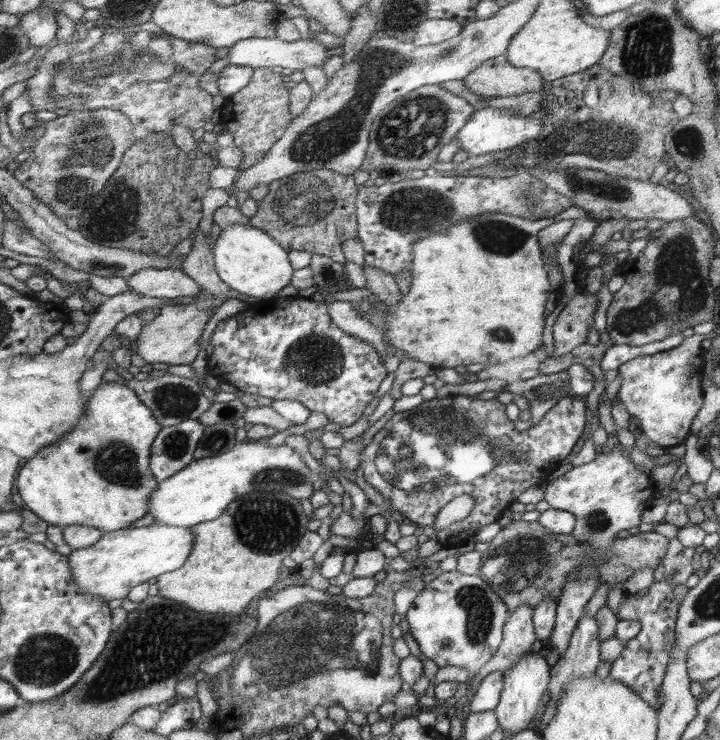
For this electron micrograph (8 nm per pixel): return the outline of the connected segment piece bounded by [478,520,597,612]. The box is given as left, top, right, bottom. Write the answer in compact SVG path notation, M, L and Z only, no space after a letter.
M520 520L519 522L511 522L504 528L502 527L501 532L492 540L492 542L490 542L490 548L483 552L478 576L479 578L482 578L484 582L490 584L492 590L496 591L497 594L499 594L499 598L508 605L508 612L512 612L520 608L520 605L524 605L524 603L530 605L530 607L532 607L532 610L534 610L536 609L536 607L538 607L538 603L543 601L543 598L545 598L545 596L551 596L551 598L553 598L553 600L555 600L556 602L557 599L560 597L560 594L562 594L565 578L567 578L567 573L575 570L575 567L579 566L579 564L588 564L583 562L583 557L581 555L585 554L585 552L589 552L589 554L591 554L591 552L597 552L592 551L591 547L588 547L587 545L578 545L575 540L576 538L572 537L571 534L555 534L549 532L538 522L525 522L522 520Z

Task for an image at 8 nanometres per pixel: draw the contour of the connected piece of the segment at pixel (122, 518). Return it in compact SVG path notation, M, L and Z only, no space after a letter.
M102 381L88 397L86 413L60 441L40 450L26 460L16 477L18 494L26 509L34 512L48 525L92 526L103 533L130 528L130 523L147 515L148 501L159 480L150 467L151 446L162 432L163 426L154 418L152 411L138 398L134 389L122 382Z

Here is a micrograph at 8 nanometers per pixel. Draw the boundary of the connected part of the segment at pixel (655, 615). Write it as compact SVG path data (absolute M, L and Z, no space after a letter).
M666 581L654 582L644 596L633 596L633 592L624 594L620 608L619 620L636 620L640 622L640 633L625 642L624 650L617 660L611 664L609 675L632 687L644 701L658 711L660 703L658 696L661 692L664 674L667 673L670 662L670 651L675 643L676 622L678 621L679 600L675 598L674 589Z

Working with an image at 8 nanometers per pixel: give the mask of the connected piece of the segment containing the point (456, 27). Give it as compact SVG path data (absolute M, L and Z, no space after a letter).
M426 19L415 28L416 34L413 38L415 46L428 46L440 44L456 37L463 31L461 22L448 19Z

